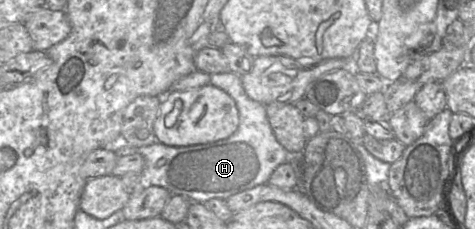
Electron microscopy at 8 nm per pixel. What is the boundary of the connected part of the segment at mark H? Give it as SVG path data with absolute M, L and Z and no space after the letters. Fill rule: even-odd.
M231 71L211 74L210 84L224 90L236 103L239 112L239 126L230 137L212 143L185 147L167 146L161 142L148 146L132 147L121 135L115 141L107 144L104 149L115 152L117 156L141 154L145 160L145 165L140 176L141 182L146 187L160 186L168 190L171 195L181 195L196 203L205 203L214 198L226 200L234 194L266 184L273 171L280 164L285 163L288 157L288 152L277 141L273 133L267 117L266 106L249 98L243 88L241 76Z

